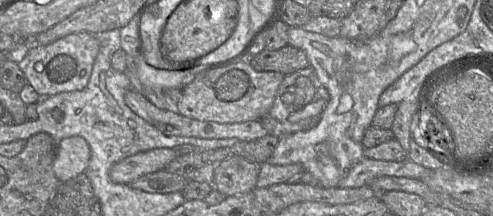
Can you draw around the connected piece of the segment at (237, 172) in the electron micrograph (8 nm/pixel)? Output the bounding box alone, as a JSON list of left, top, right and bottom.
[213,156,259,197]

